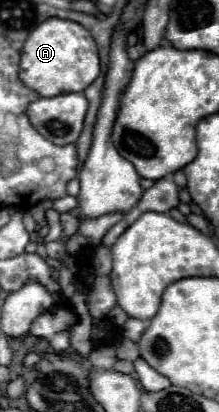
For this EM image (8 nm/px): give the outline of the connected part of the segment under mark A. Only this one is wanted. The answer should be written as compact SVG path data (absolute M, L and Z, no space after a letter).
M49 18L35 30L31 30L29 38L21 50L19 78L35 90L39 96L57 96L63 92L83 92L97 76L101 74L99 54L95 40L89 30L81 24L61 18Z

